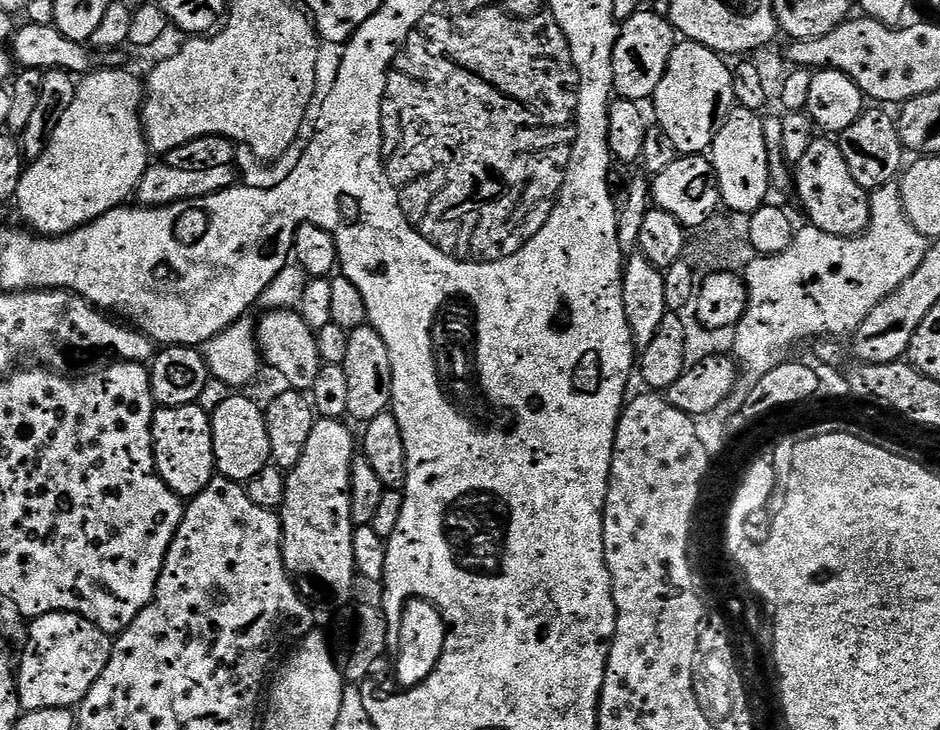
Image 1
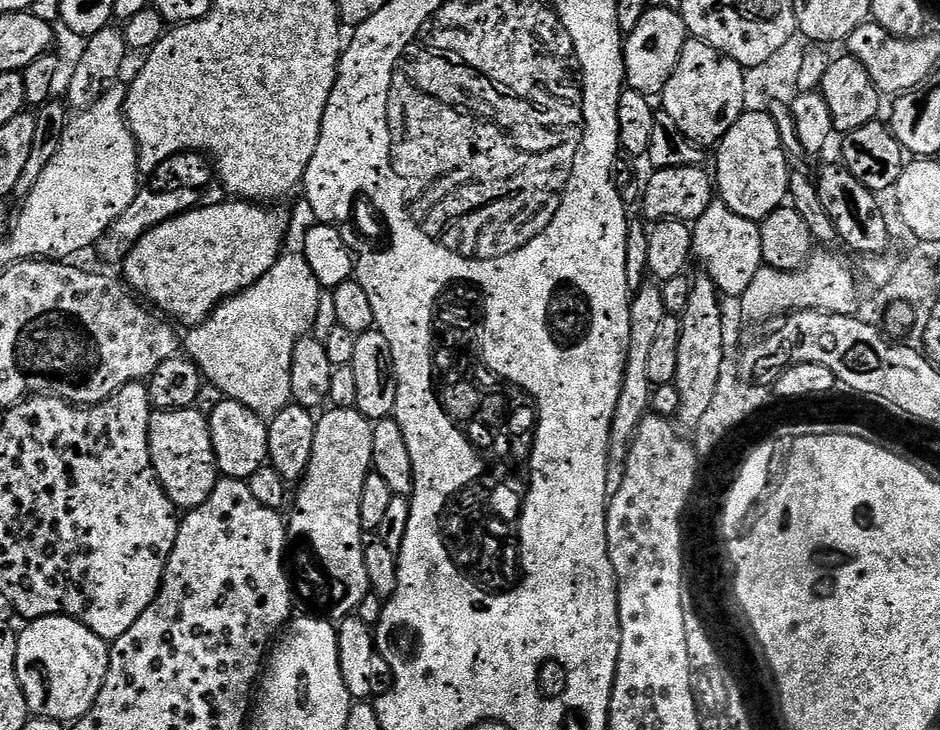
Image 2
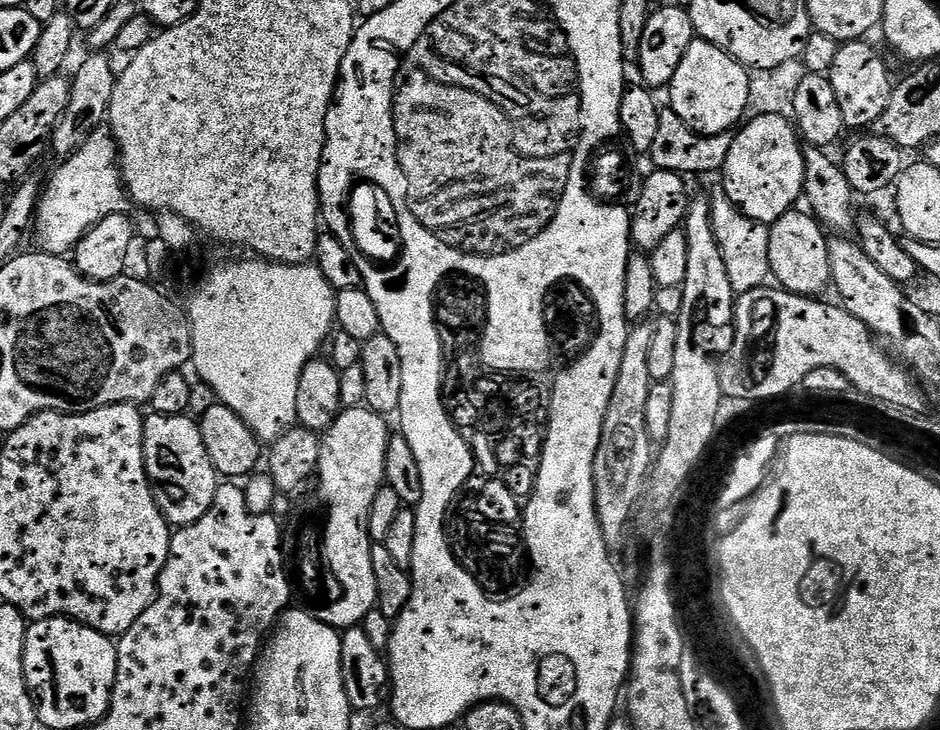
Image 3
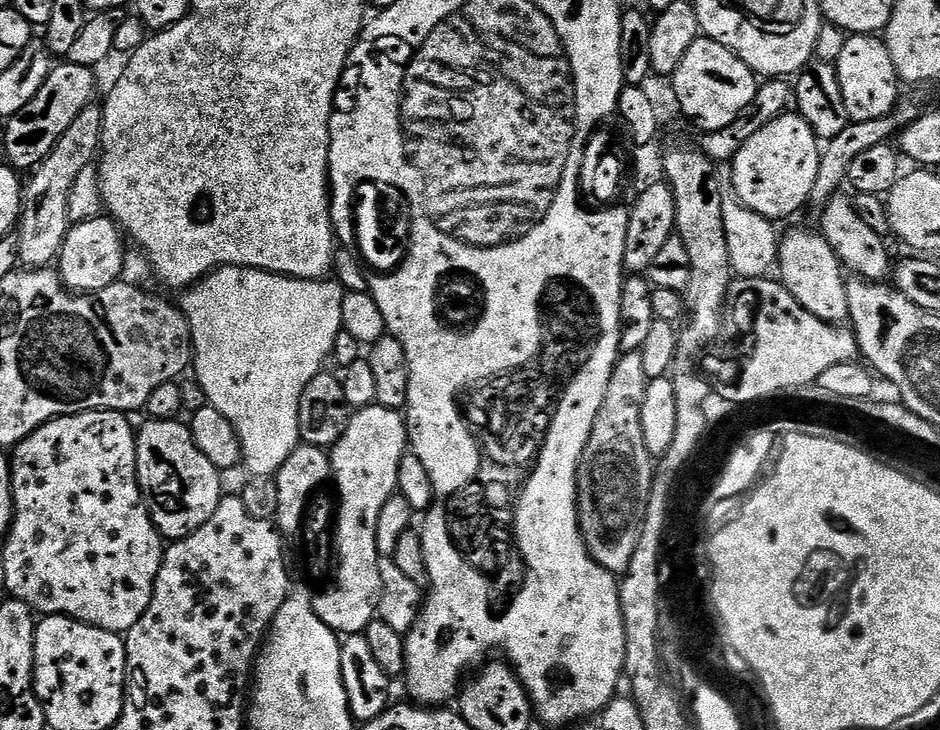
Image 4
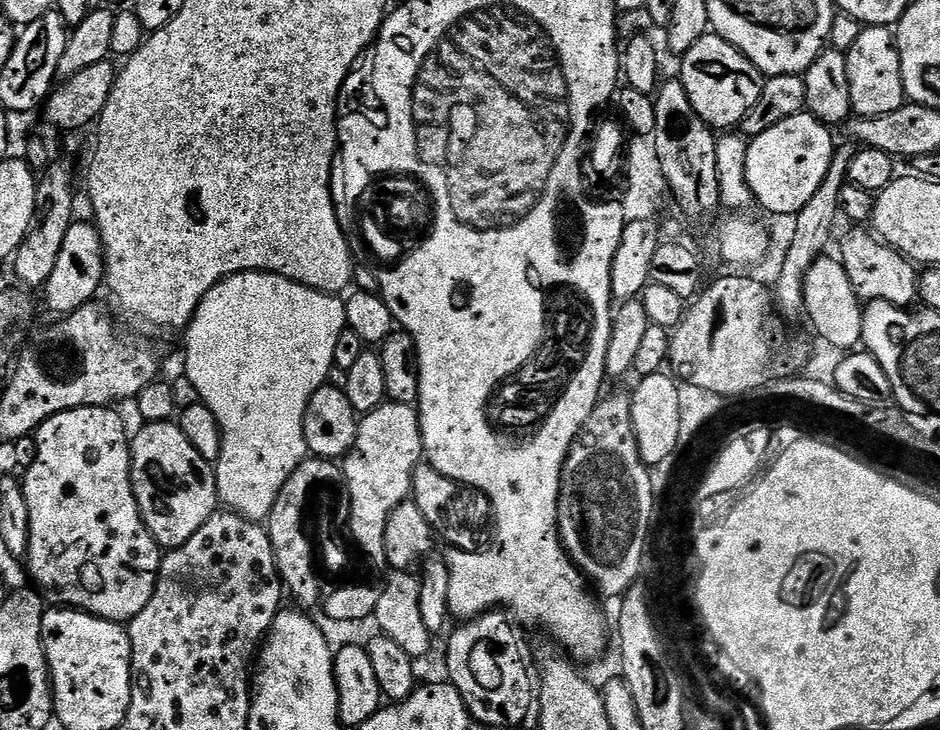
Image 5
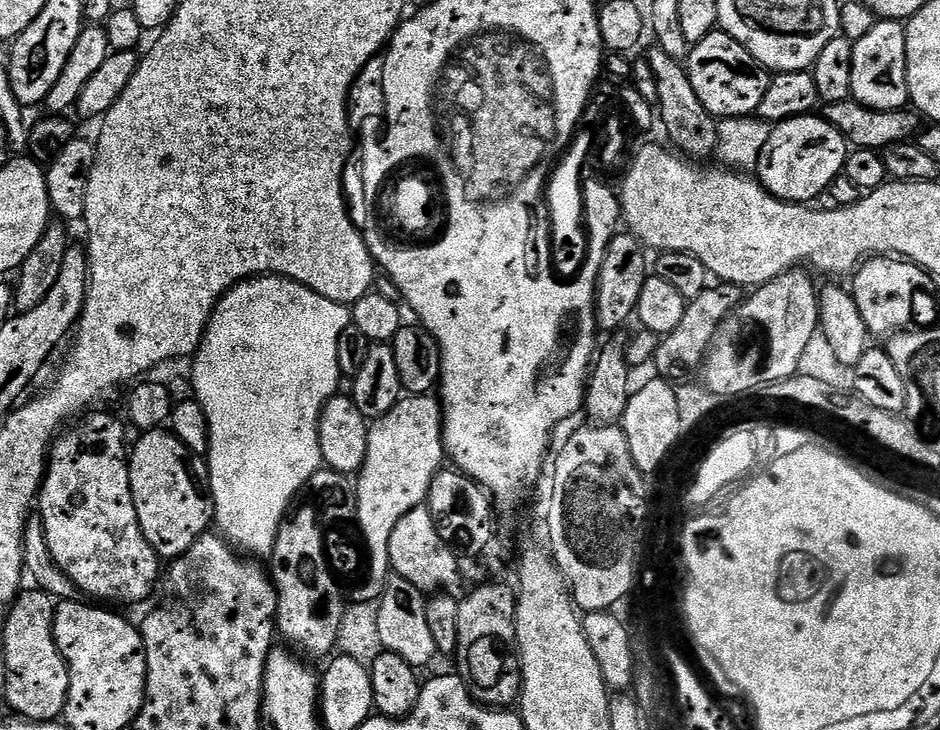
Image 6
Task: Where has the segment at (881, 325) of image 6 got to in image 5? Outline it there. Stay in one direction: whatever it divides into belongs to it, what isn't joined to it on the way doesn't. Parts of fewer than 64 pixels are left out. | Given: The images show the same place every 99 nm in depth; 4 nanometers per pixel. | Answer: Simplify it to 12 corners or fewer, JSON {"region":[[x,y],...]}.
{"region":[[860,226],[838,259],[861,301],[908,306],[917,265]]}

